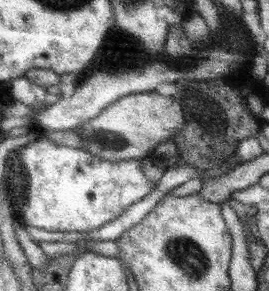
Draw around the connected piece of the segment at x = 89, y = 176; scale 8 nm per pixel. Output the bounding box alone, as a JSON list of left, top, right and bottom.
[21,140,157,232]

